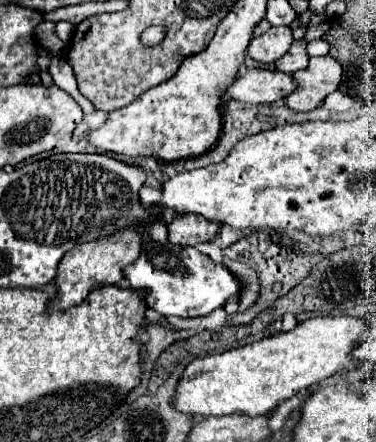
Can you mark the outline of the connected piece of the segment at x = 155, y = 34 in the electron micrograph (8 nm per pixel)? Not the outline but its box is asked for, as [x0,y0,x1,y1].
[143,26,163,46]

